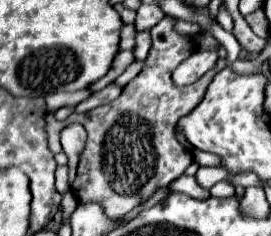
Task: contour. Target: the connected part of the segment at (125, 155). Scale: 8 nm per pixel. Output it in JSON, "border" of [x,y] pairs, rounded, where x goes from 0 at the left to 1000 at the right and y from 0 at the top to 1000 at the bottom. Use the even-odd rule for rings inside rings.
{"border":[[[609,68],[579,110],[557,119],[557,212],[542,254],[528,263],[528,297],[454,373],[432,424],[314,483],[269,483],[229,521],[214,521],[192,479],[173,483],[166,547],[181,631],[199,653],[229,640],[218,568],[236,538],[284,517],[321,542],[328,568],[321,619],[292,678],[284,754],[262,780],[284,856],[299,864],[358,856],[402,924],[432,932],[498,881],[498,822],[528,856],[579,797],[624,788],[697,712],[712,661],[705,644],[690,653],[690,636],[646,585],[646,525],[668,492],[697,483],[749,424],[756,381],[779,356],[786,322],[838,280],[838,254],[808,254],[801,280],[742,331],[742,347],[653,373],[631,347],[631,305],[720,220],[720,186],[727,169],[712,153],[675,153],[646,136],[638,85]],[[402,542],[410,542],[410,678],[387,669],[387,602]]]}

